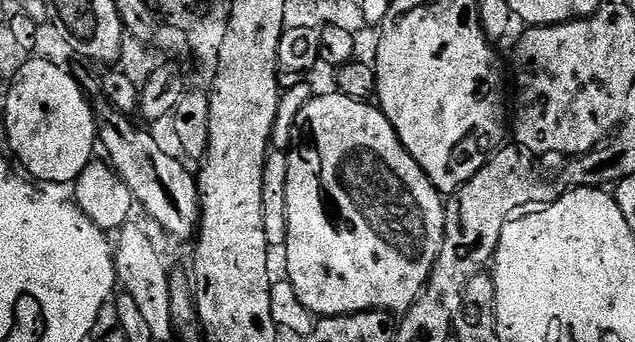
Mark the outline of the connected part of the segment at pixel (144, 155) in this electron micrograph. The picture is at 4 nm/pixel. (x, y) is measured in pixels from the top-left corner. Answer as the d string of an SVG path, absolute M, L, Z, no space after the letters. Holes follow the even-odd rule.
M78 73L77 79L88 97L94 98L97 113L97 140L107 151L106 159L135 196L136 205L144 208L165 231L179 240L187 240L201 228L201 205L196 177L175 156L170 156L143 128L131 125L132 117L115 107L112 101L100 94L101 80L98 75ZM97 96L97 98L95 97Z

